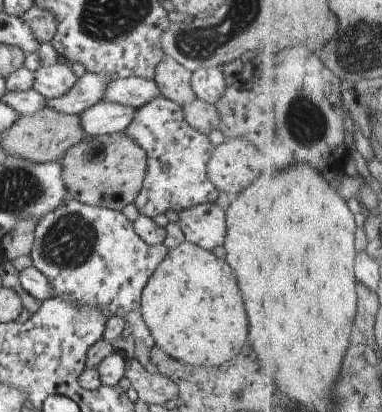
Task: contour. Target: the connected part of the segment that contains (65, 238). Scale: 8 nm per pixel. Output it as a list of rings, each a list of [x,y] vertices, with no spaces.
[[[72,198],[64,199],[53,211],[39,219],[35,229],[30,257],[33,266],[49,280],[50,297],[70,304],[93,306],[103,312],[107,320],[115,315],[124,319],[128,313],[140,309],[142,289],[169,250],[163,243],[147,245],[122,211],[88,206]]]

